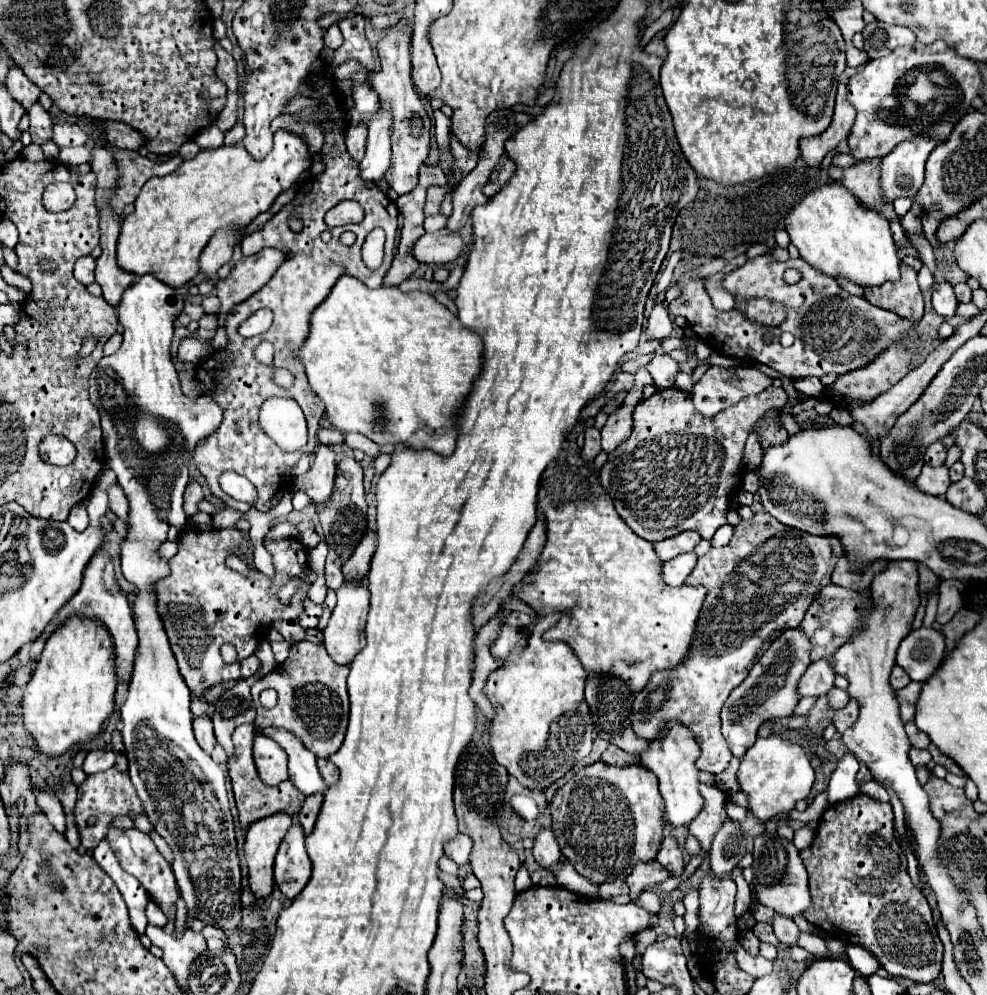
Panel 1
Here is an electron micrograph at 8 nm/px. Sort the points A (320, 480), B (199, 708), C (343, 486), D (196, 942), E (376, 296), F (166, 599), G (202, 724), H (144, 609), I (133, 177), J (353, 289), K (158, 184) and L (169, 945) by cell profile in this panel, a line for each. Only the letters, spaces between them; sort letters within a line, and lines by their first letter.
A
B
C
D L
E J
F
G
H
I
K

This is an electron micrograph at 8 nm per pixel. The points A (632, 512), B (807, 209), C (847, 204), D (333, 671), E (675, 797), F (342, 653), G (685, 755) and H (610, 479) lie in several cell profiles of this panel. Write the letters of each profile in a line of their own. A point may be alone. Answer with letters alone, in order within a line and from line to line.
A H
B C
D
E G
F

